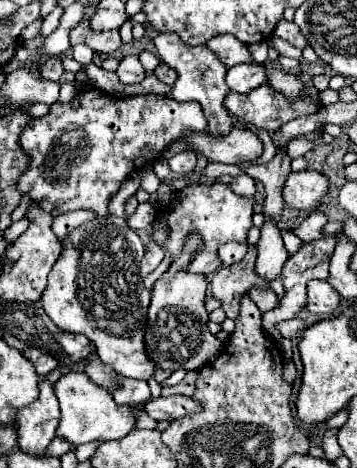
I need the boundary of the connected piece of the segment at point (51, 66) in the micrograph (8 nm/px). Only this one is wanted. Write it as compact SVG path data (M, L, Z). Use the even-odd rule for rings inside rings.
M58 55L58 57L52 57L48 59L44 65L42 65L42 75L50 81L58 81L60 75L64 73L64 67L62 67L62 57L64 55Z

